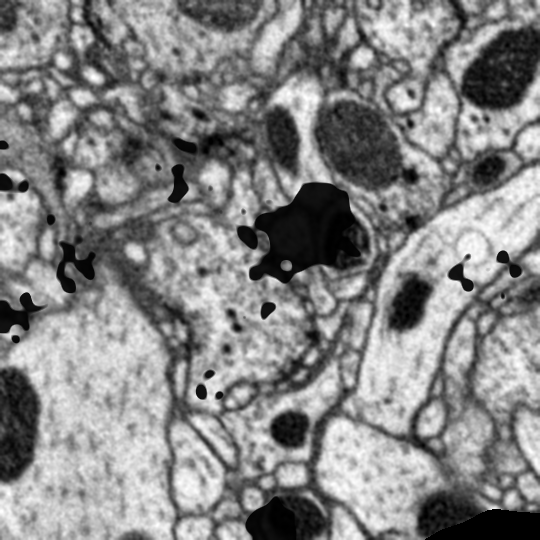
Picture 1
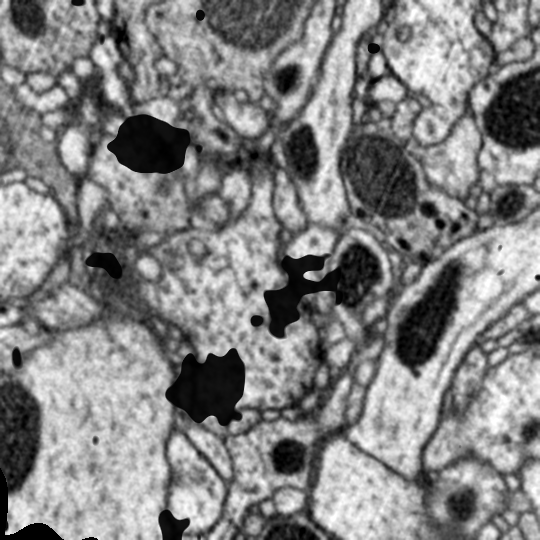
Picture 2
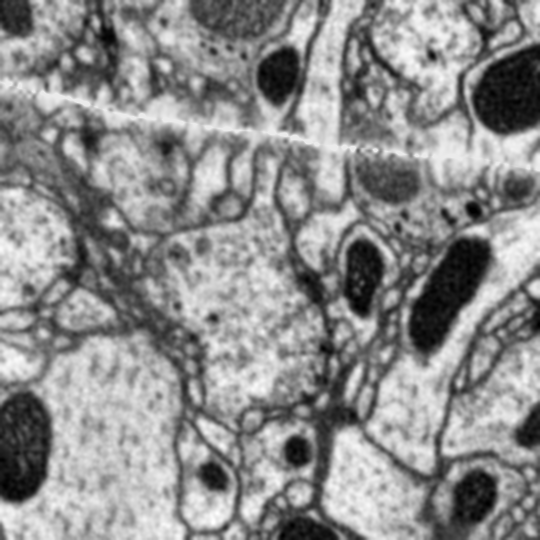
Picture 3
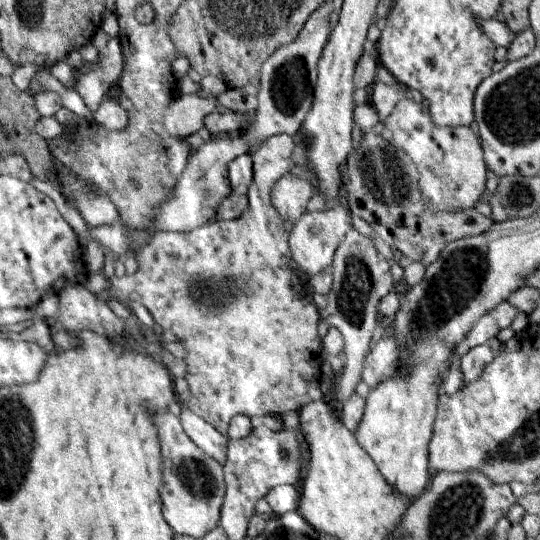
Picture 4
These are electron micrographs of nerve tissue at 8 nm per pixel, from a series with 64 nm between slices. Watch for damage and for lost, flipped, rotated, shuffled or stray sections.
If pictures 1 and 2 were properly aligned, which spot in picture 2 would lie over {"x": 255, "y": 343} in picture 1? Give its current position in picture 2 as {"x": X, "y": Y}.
{"x": 263, "y": 367}

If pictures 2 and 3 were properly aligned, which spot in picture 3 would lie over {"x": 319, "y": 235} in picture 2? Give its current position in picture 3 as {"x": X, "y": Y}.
{"x": 324, "y": 229}

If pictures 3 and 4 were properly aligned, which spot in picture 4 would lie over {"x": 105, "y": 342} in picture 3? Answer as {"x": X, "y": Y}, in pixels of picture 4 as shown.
{"x": 96, "y": 340}

